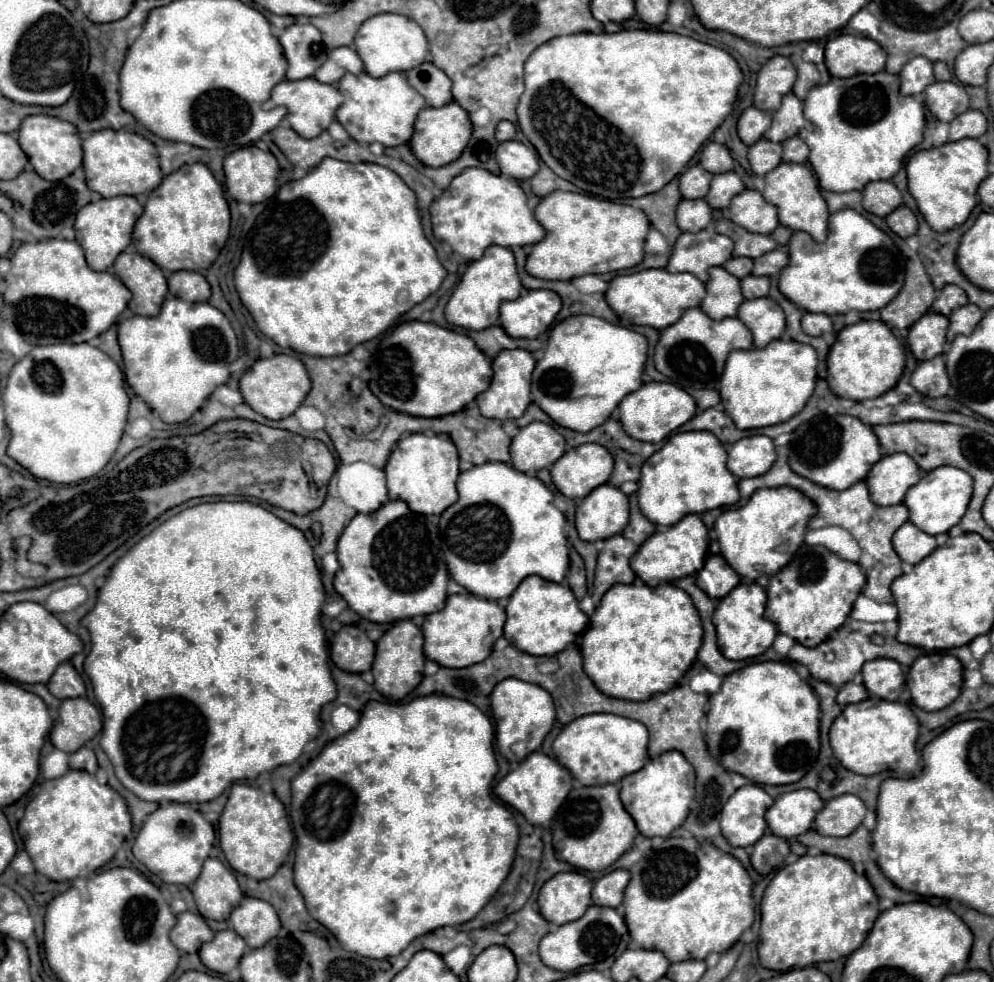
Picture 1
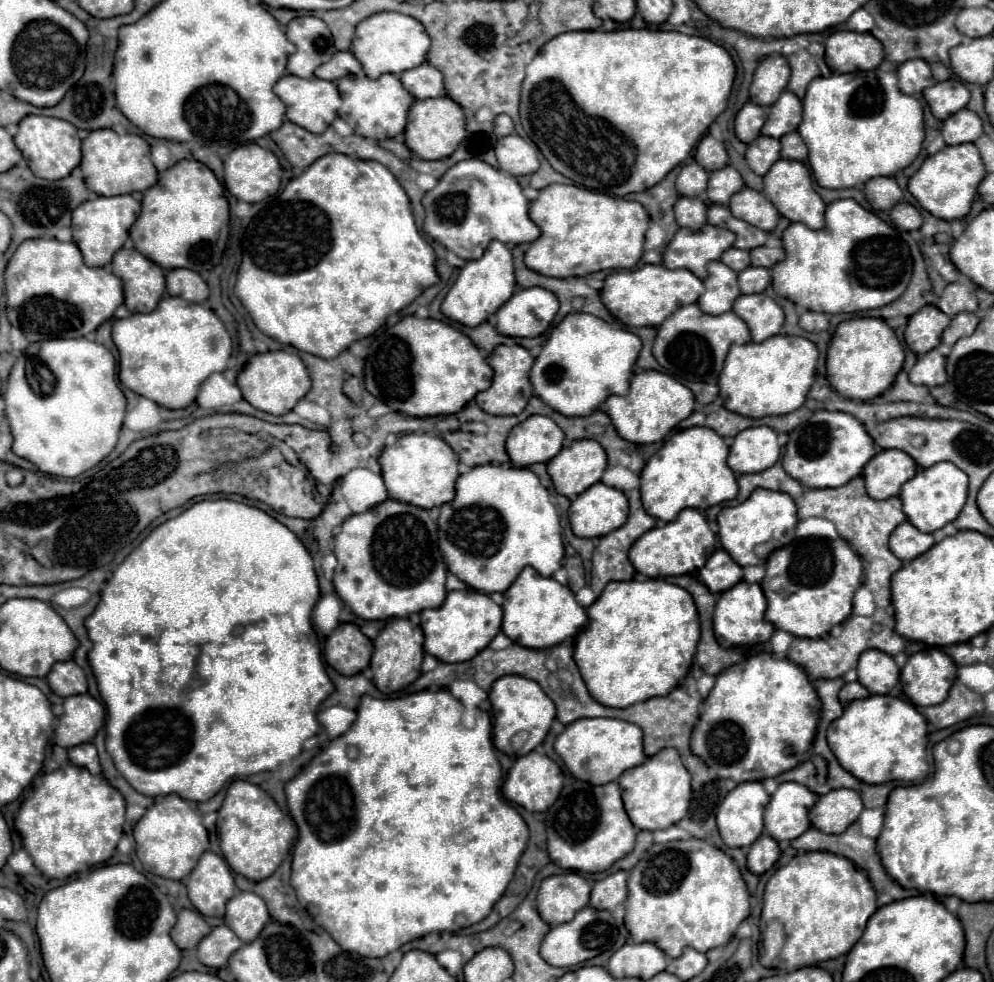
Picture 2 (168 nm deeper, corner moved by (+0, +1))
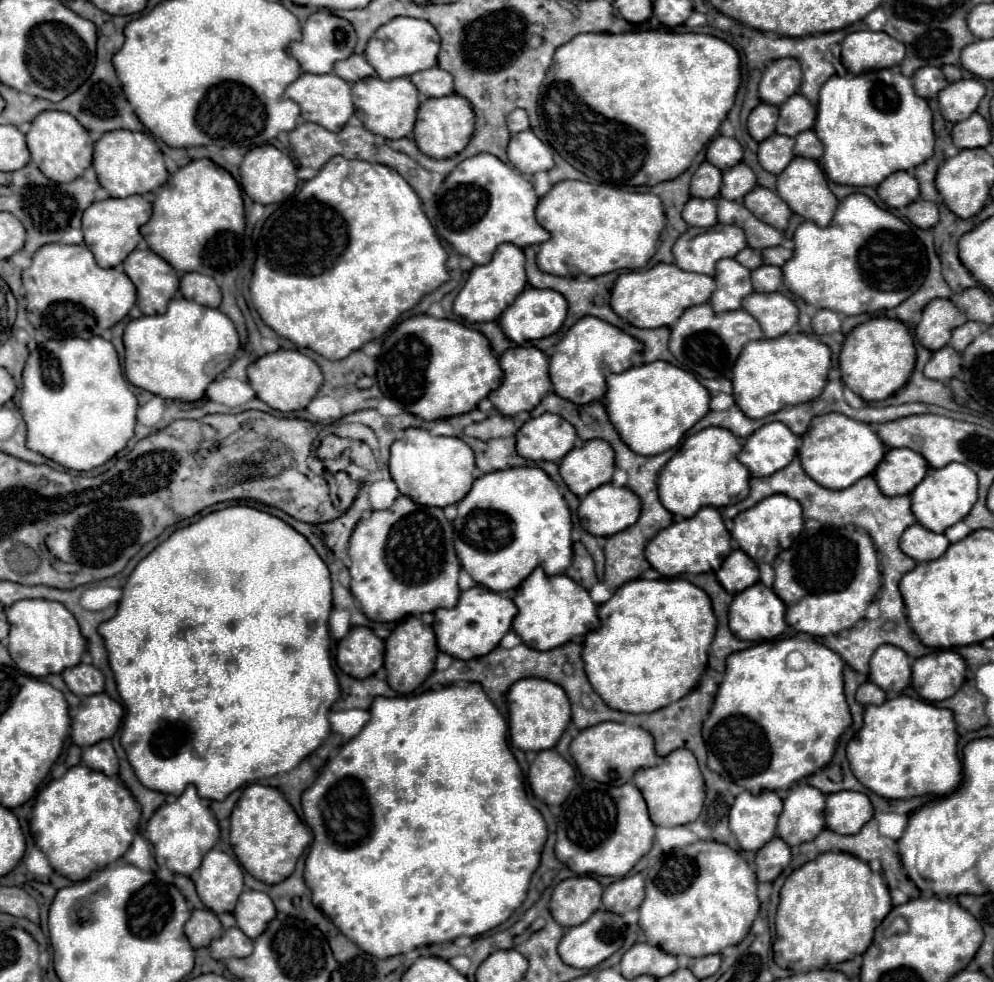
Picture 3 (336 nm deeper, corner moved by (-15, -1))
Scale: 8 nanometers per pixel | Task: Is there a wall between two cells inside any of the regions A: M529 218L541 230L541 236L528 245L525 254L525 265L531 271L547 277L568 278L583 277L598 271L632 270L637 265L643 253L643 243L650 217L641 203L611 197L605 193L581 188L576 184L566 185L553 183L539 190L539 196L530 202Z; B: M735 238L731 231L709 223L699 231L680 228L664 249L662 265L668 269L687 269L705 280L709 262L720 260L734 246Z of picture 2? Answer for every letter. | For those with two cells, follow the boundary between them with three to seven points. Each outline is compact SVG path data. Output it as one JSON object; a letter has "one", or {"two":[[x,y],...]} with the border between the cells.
{"A":"one","B":"one"}

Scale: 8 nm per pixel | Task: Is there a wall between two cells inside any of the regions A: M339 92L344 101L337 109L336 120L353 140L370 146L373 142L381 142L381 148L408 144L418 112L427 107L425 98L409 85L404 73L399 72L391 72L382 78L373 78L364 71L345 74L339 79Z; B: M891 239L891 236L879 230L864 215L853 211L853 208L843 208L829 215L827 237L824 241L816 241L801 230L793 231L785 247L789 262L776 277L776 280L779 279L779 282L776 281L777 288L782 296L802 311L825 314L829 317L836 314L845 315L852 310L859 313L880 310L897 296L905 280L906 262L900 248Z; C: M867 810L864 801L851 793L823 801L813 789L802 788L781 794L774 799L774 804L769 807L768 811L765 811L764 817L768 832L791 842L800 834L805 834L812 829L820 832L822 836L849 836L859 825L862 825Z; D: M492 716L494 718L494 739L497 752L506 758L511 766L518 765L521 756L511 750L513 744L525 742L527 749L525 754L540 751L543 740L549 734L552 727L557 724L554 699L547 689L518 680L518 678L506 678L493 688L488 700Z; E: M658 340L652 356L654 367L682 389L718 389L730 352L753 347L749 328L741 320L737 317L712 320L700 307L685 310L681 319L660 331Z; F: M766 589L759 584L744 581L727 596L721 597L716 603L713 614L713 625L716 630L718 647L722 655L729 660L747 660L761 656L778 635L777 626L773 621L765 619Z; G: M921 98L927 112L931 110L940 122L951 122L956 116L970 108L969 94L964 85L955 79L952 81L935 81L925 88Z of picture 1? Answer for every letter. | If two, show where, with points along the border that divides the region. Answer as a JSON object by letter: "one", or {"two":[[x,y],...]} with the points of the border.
{"A":"one","B":"one","C":{"two":[[824,801],[823,806],[815,815],[812,824],[813,828]]},"D":"one","E":"one","F":"one","G":"one"}

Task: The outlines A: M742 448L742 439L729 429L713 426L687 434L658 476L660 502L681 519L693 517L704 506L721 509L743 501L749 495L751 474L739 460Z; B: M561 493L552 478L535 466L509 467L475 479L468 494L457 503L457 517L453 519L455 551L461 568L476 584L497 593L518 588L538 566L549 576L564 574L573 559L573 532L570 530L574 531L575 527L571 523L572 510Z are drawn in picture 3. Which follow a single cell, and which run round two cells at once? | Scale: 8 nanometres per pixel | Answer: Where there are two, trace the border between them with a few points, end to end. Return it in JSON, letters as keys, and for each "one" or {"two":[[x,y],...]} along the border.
{"A":"one","B":"one"}

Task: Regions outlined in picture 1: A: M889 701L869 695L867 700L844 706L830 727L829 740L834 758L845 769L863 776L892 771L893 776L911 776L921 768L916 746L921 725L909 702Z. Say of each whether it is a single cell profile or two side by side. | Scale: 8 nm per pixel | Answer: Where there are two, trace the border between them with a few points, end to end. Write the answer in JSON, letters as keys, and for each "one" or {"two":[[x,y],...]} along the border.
{"A":"one"}

